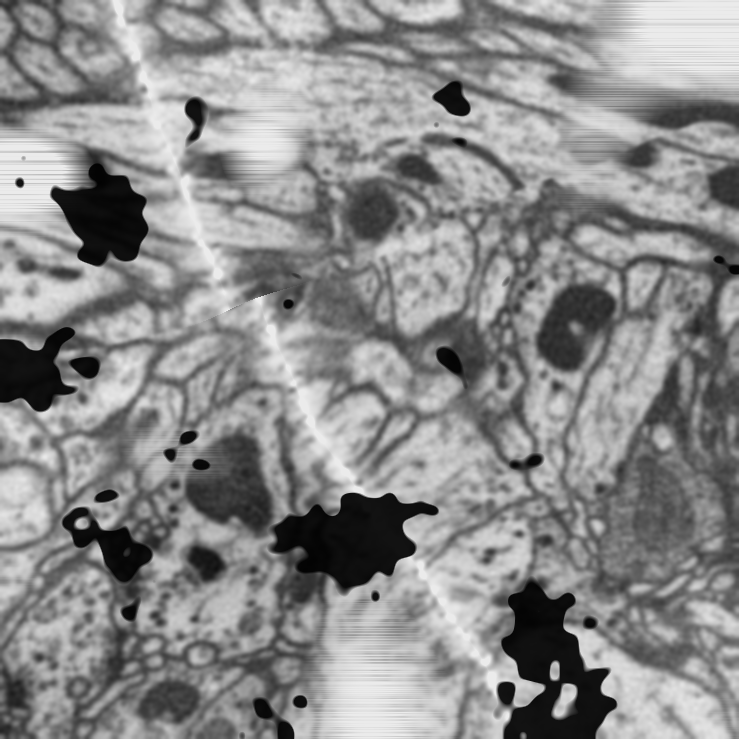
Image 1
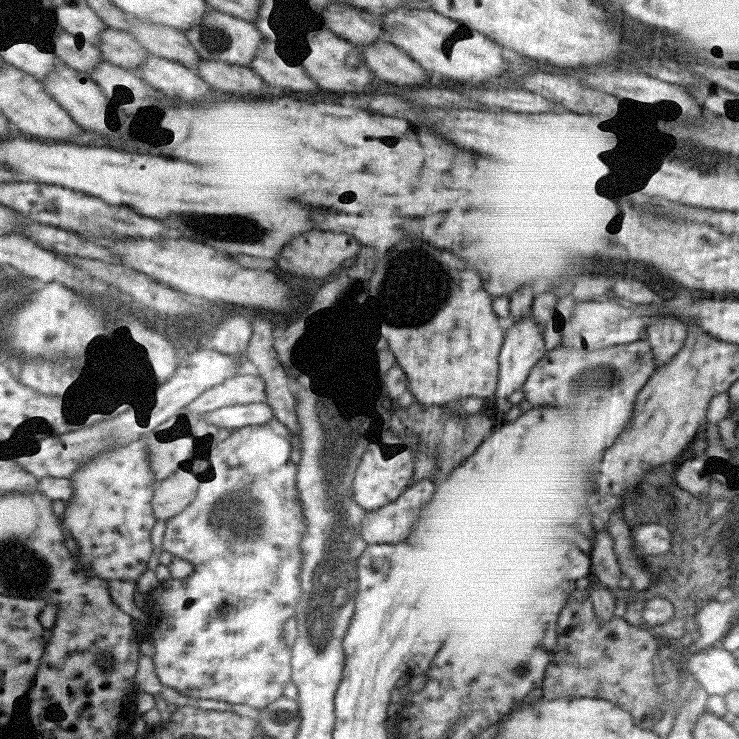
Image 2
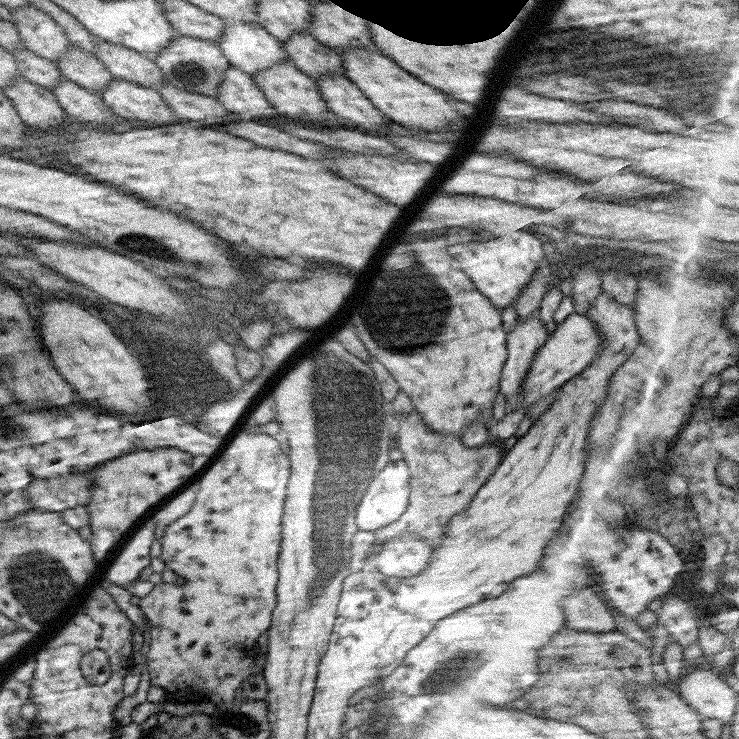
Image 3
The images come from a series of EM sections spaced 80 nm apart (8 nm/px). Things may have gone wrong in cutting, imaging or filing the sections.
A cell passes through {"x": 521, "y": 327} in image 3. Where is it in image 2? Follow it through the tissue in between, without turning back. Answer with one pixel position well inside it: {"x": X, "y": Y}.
{"x": 524, "y": 344}

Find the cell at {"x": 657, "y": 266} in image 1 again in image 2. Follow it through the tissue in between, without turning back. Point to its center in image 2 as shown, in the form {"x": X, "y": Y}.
{"x": 667, "y": 335}

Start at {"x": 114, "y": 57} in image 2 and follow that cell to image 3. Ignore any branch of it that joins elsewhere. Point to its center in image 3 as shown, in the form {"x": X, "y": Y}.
{"x": 78, "y": 66}

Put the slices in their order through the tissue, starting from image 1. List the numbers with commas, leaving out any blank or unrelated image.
1, 2, 3

